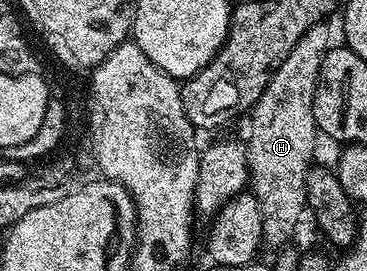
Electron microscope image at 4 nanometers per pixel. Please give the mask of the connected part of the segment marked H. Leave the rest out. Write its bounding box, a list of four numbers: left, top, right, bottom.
[245,22,332,249]

